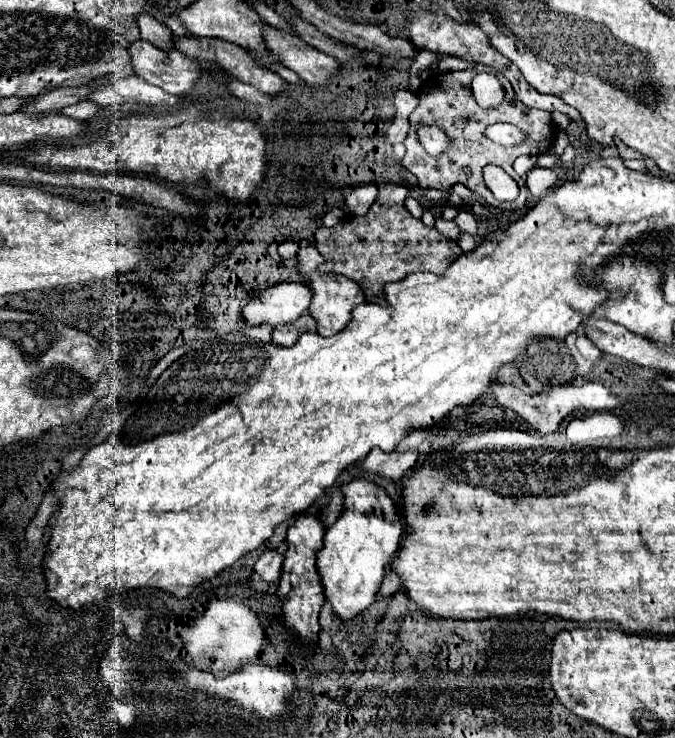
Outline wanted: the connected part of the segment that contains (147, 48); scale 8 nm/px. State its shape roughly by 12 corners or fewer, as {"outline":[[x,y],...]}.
{"outline":[[144,40],[130,46],[140,78],[174,96],[194,90],[200,62]]}

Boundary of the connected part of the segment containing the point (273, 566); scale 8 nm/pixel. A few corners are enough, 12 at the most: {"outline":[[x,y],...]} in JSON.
{"outline":[[264,550],[254,570],[262,580],[278,584],[284,556]]}

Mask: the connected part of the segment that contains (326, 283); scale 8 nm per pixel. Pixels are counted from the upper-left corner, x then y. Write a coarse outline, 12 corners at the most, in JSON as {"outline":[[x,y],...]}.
{"outline":[[314,246],[298,250],[298,270],[312,288],[310,314],[328,338],[366,300],[354,280],[320,274]]}

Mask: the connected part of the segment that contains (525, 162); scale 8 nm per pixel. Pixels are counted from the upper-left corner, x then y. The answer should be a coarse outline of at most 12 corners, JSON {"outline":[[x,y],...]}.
{"outline":[[520,156],[514,170],[524,178],[537,165],[537,156]]}

